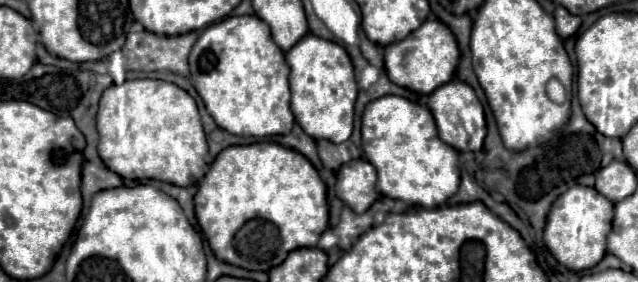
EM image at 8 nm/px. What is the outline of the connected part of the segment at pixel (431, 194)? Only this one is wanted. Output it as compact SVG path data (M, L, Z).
M382 96L366 104L362 114L362 150L364 158L378 170L378 190L388 198L402 200L406 204L418 204L424 208L438 208L446 204L446 200L454 196L460 186L460 174L456 168L458 152L438 138L430 110L402 96Z

